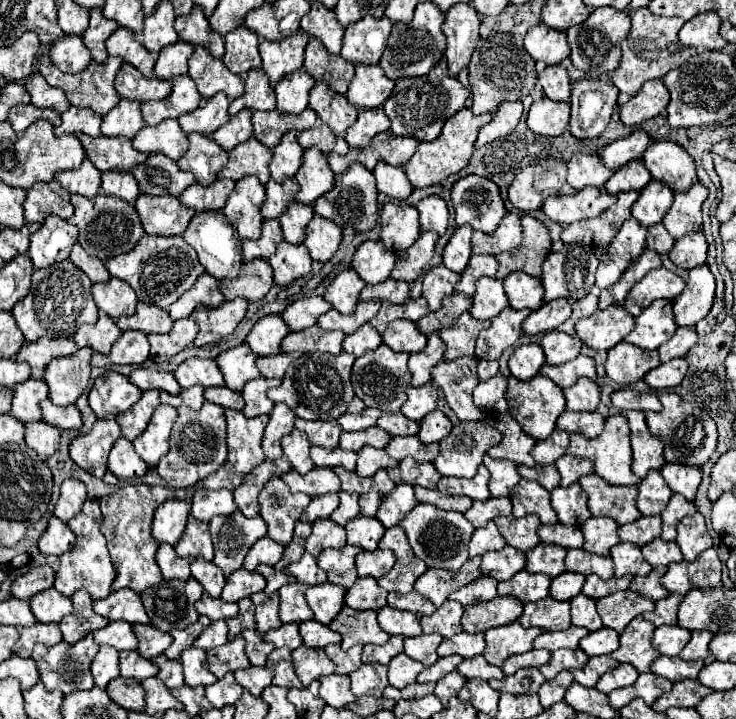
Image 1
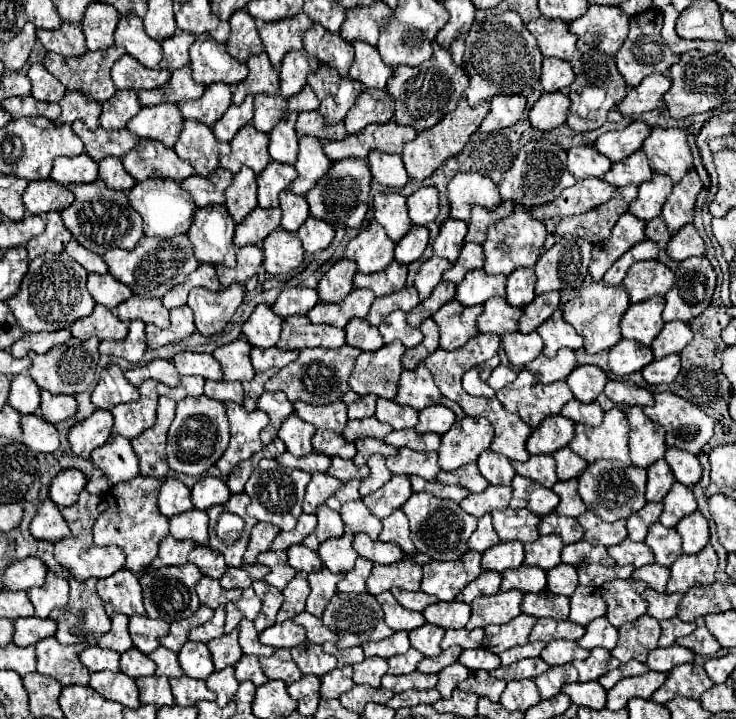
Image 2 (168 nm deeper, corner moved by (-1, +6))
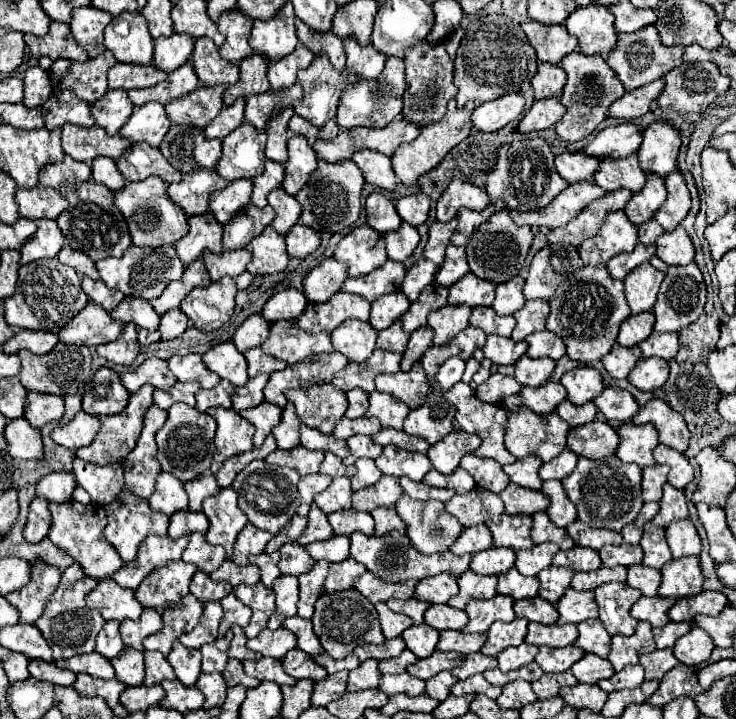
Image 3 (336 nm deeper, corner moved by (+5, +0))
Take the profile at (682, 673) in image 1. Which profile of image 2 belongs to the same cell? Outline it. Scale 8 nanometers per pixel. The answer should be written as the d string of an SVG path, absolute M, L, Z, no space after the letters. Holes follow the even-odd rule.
M670 645L670 647L658 647L658 649L652 649L652 653L648 653L648 661L646 665L652 669L652 671L672 671L676 665L682 665L682 663L692 663L694 661L694 653L690 649L684 649L680 645Z

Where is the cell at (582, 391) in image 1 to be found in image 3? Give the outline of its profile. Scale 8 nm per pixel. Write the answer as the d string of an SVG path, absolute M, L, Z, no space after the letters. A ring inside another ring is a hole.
M576 367L562 375L560 383L568 391L568 401L574 405L584 405L602 393L602 375L592 367Z

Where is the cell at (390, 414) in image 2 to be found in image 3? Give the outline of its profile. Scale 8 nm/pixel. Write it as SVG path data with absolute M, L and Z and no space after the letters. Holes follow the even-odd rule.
M374 391L370 393L370 407L368 407L368 417L378 419L382 427L392 427L392 429L402 429L404 419L408 417L410 407L386 393Z

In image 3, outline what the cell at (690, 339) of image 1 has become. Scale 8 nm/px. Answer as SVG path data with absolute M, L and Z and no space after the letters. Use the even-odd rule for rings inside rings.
M652 331L652 335L640 343L640 349L646 359L662 357L662 359L670 361L678 353L678 333Z

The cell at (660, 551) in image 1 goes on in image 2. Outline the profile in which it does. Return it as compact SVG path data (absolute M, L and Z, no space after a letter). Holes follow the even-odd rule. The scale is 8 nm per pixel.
M654 523L648 531L646 545L654 551L656 563L670 567L682 555L682 539L676 529L664 527L662 523Z

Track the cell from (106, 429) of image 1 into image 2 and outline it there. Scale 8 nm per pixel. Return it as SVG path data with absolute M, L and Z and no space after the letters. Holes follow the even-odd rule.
M96 409L88 419L76 423L70 433L68 433L68 441L72 445L72 451L78 457L90 459L92 449L104 445L104 441L108 441L110 431L112 431L112 423L114 417L110 411L106 409Z

